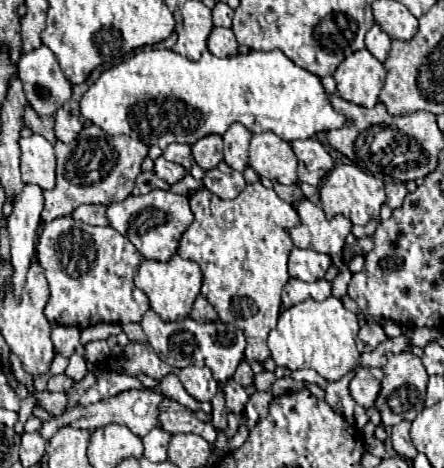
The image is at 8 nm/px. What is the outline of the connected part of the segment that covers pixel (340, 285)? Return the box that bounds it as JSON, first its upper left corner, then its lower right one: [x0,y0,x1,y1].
[333,272,351,298]

